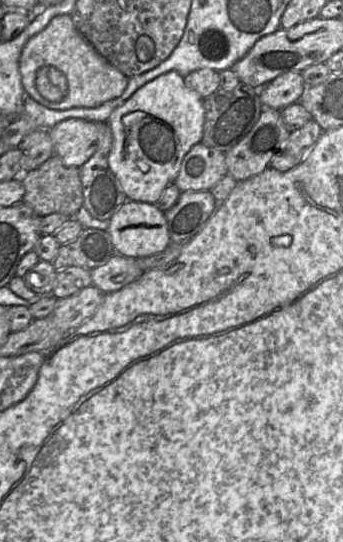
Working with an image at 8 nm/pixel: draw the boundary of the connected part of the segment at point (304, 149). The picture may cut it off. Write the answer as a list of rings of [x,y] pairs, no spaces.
[[[315,120],[292,131],[289,138],[273,156],[269,166],[280,172],[287,172],[299,165],[312,150],[323,130]]]

